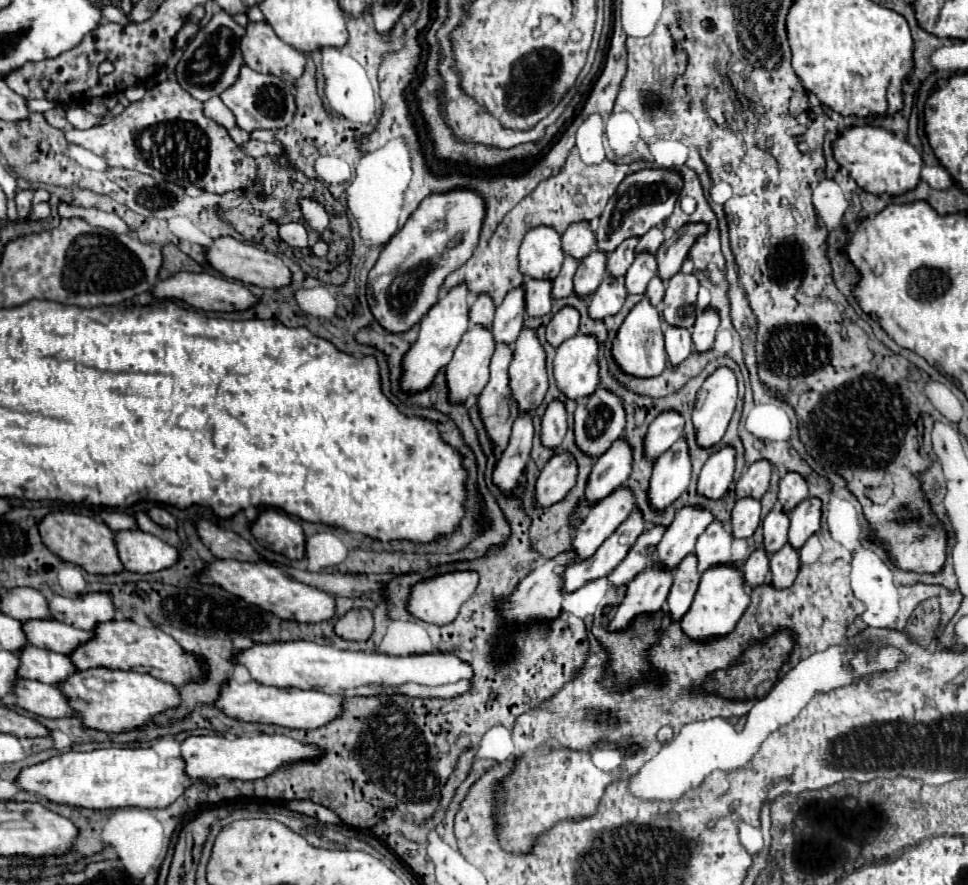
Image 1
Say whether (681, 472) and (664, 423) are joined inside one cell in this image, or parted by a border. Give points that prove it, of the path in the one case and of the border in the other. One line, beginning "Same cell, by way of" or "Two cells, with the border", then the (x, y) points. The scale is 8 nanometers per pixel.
Two cells, with the border (654, 463), (679, 438), (683, 437)

